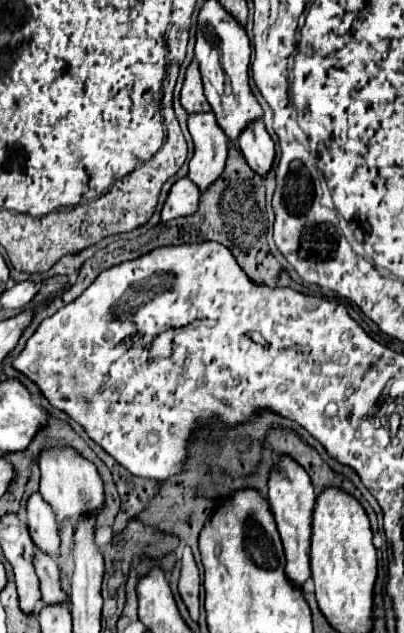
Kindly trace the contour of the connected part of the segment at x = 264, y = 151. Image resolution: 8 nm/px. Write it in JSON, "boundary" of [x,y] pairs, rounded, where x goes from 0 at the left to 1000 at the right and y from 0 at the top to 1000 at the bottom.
{"boundary":[[[653,191],[624,194],[604,207],[604,213],[594,213],[589,226],[594,226],[594,235],[619,267],[634,270],[634,276],[658,280],[678,258],[678,226],[653,201]]]}

